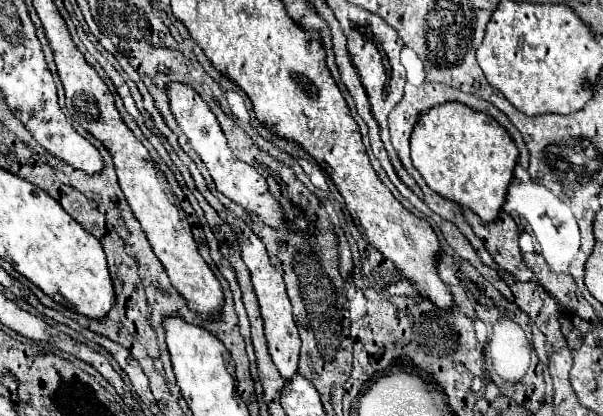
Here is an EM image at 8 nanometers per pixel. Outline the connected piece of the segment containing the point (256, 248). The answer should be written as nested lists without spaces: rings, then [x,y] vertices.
[[[172,137],[172,139],[168,139],[168,143],[170,143],[172,149],[178,153],[178,157],[182,159],[182,163],[190,169],[192,179],[194,179],[194,183],[196,183],[196,189],[204,195],[204,199],[218,211],[218,215],[222,217],[222,221],[226,221],[226,223],[232,227],[232,231],[236,233],[236,237],[240,239],[238,243],[240,243],[240,251],[242,251],[242,261],[246,263],[246,267],[248,267],[250,273],[252,273],[252,285],[254,285],[254,291],[256,291],[256,297],[258,297],[258,303],[260,303],[260,313],[262,313],[262,319],[264,319],[264,335],[266,335],[266,341],[268,341],[268,351],[270,351],[272,361],[274,361],[274,365],[278,367],[280,375],[282,375],[284,379],[292,377],[292,375],[296,373],[296,369],[298,369],[300,337],[298,337],[296,323],[294,323],[294,319],[292,319],[292,307],[290,307],[290,301],[288,301],[288,295],[286,295],[286,287],[284,287],[282,275],[280,275],[280,273],[274,269],[274,265],[270,263],[264,243],[252,233],[252,229],[250,229],[242,219],[238,219],[232,211],[228,211],[228,209],[210,193],[210,189],[206,187],[204,177],[200,175],[200,171],[198,171],[196,165],[192,163],[192,159],[180,149],[178,139]]]

